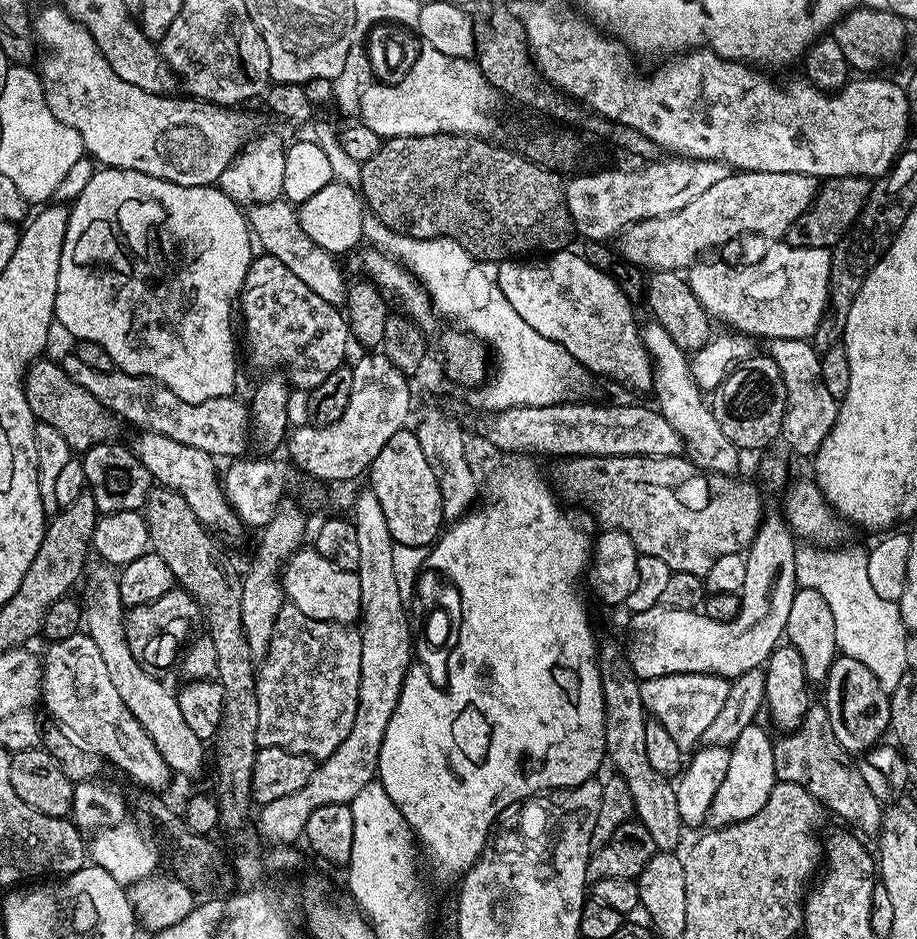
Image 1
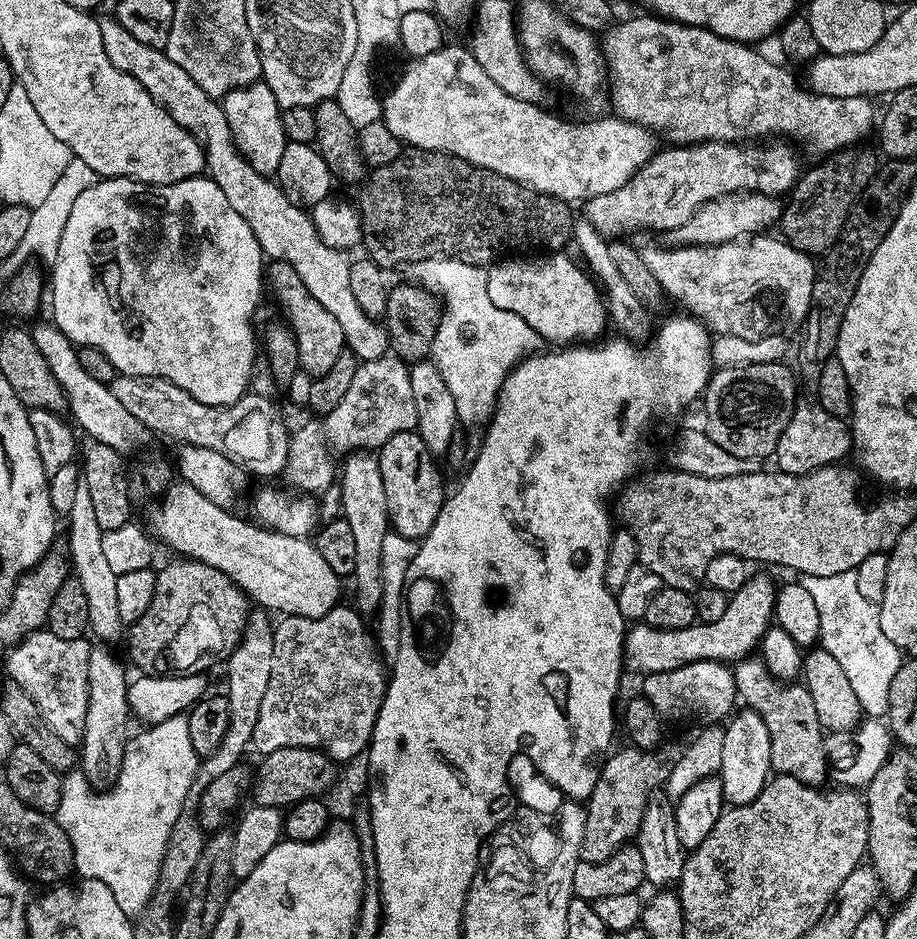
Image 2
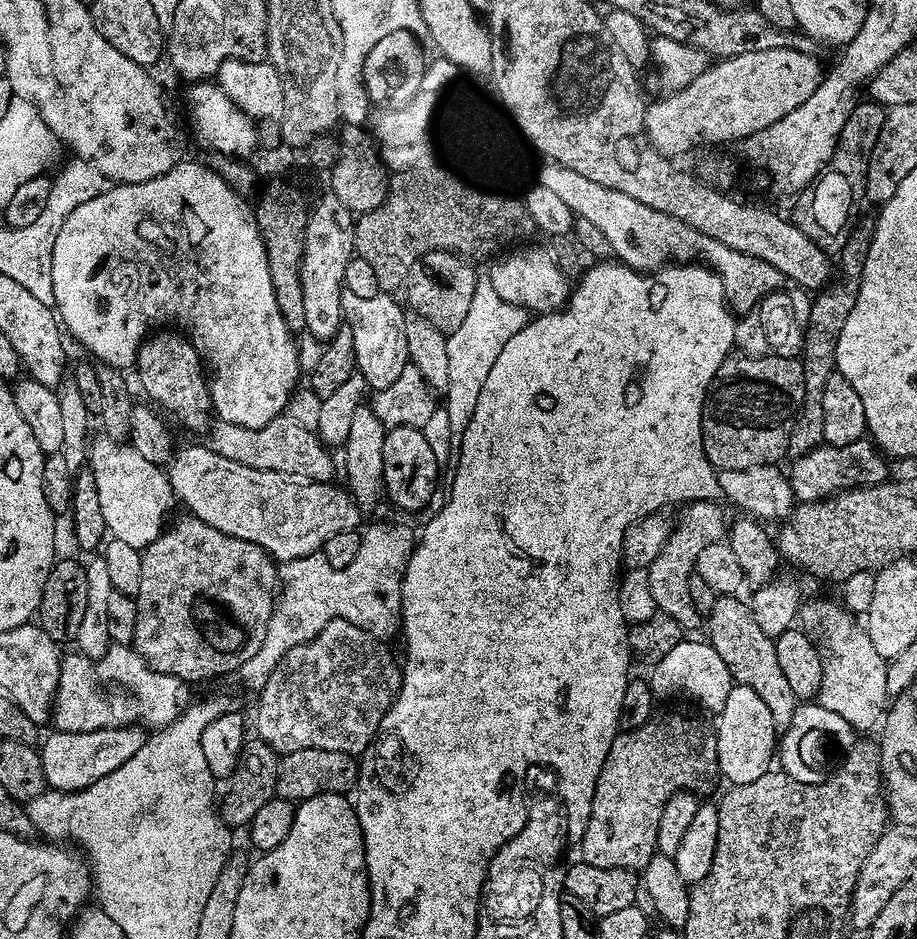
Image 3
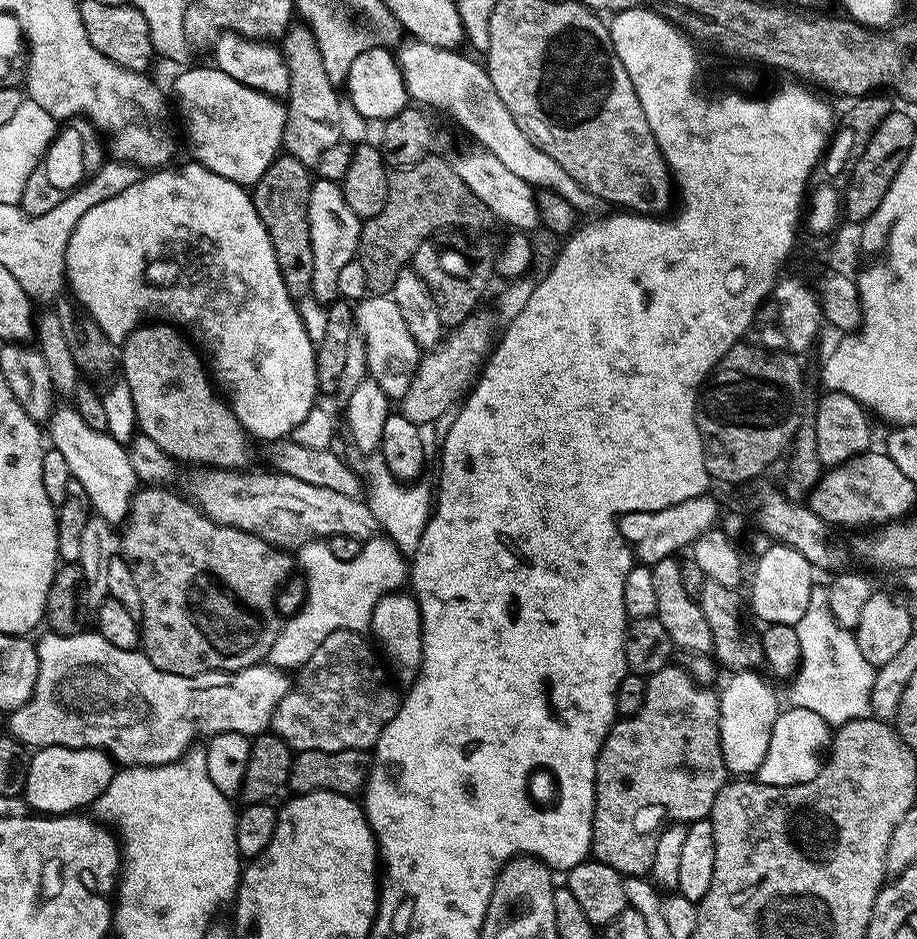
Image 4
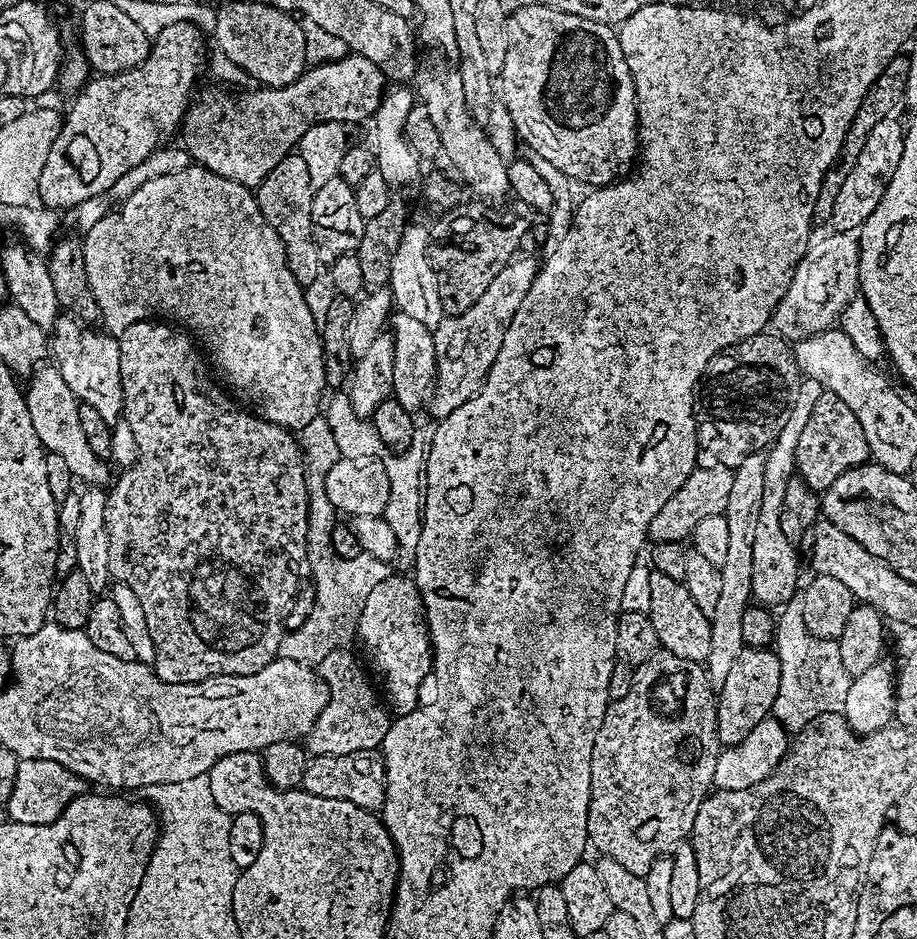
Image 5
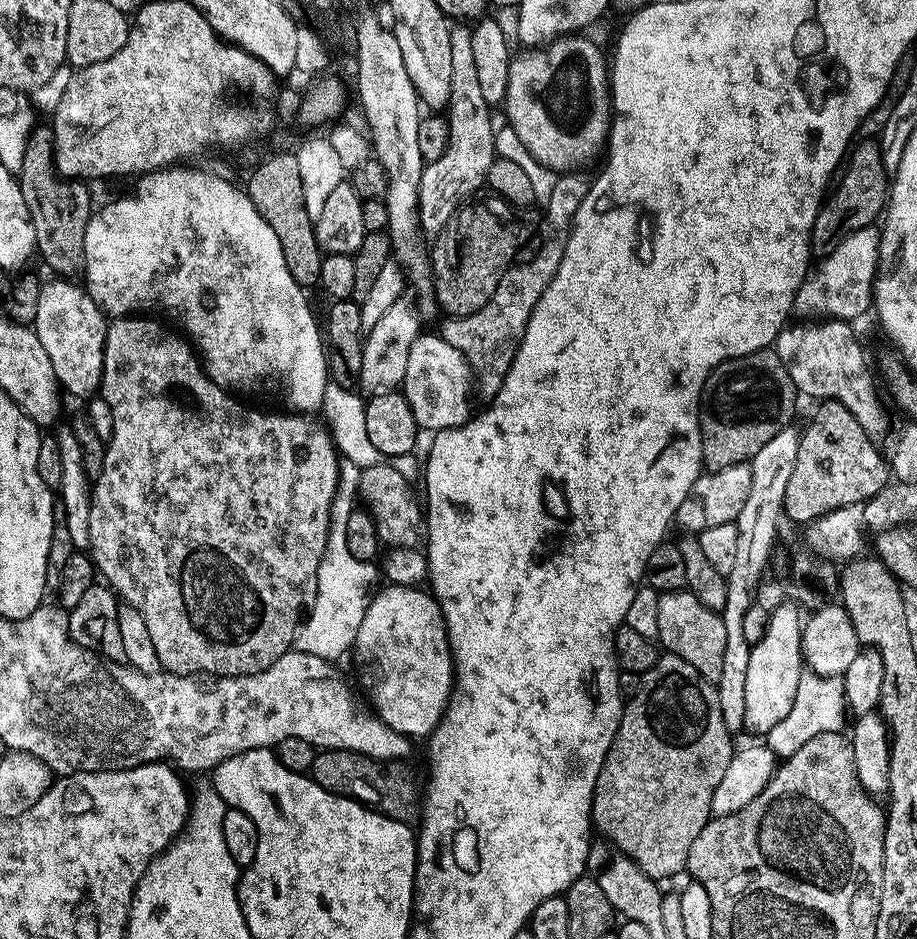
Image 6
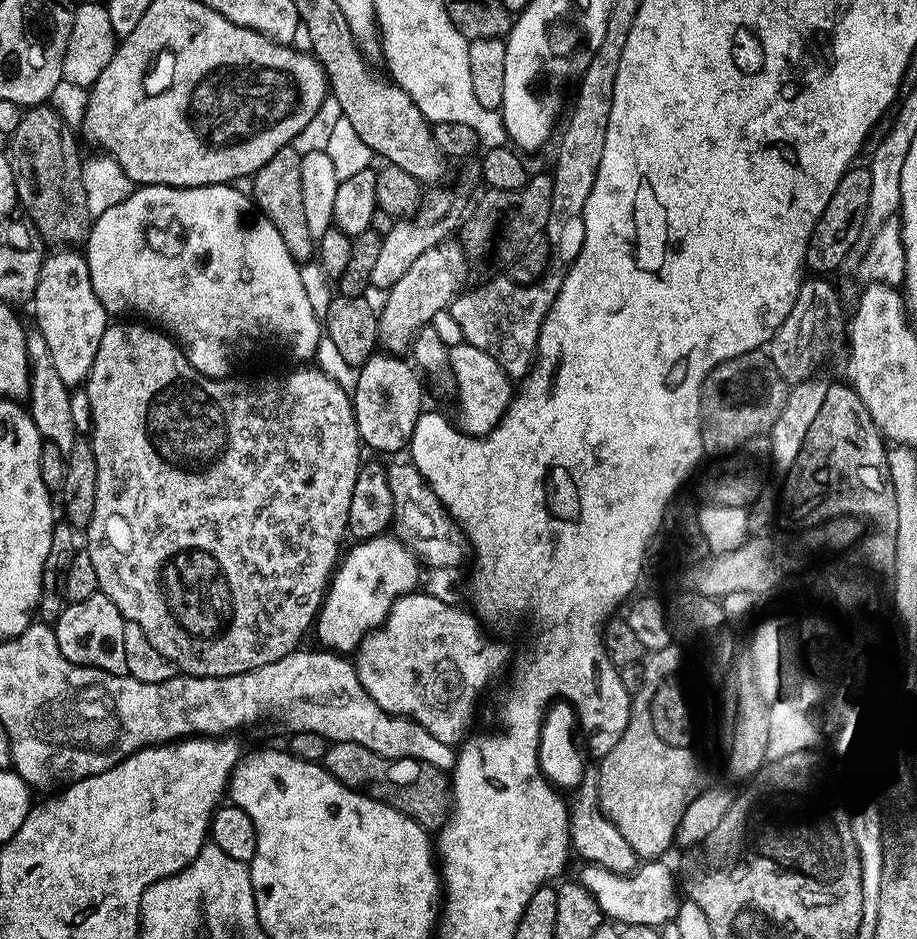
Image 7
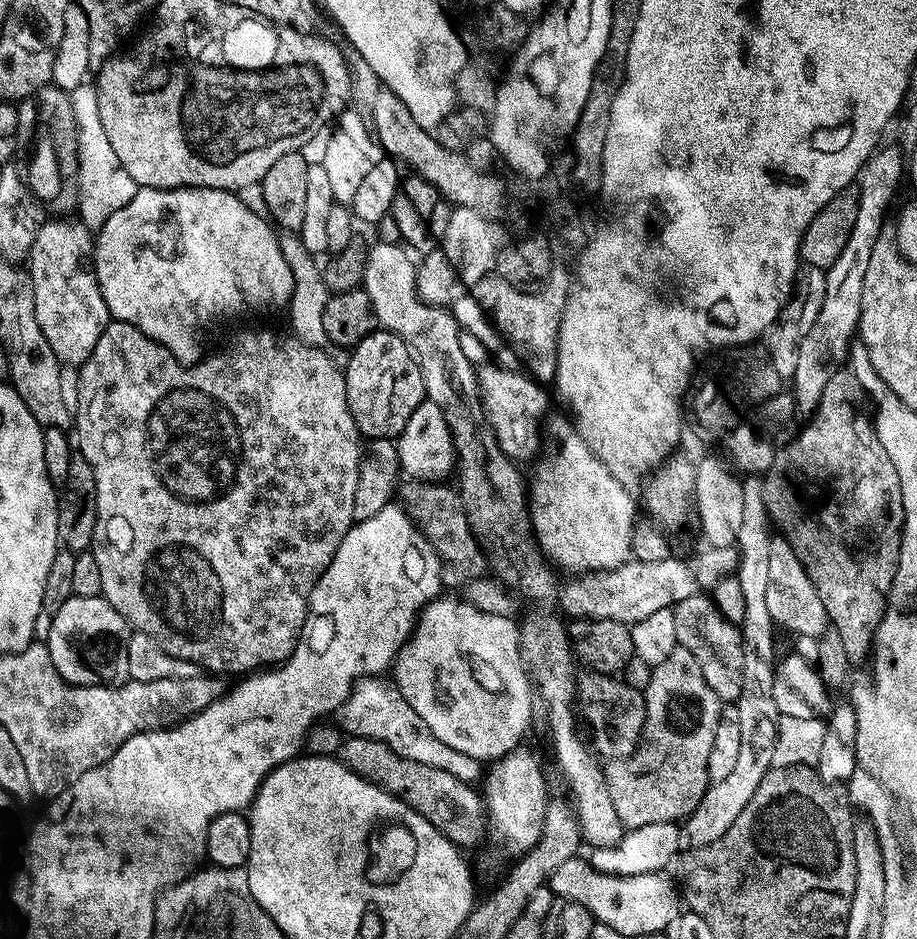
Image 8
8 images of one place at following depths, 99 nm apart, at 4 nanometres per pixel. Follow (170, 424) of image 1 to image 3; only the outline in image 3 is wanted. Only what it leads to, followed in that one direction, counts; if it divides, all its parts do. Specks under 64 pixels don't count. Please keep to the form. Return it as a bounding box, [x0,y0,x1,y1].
[206,414,338,484]

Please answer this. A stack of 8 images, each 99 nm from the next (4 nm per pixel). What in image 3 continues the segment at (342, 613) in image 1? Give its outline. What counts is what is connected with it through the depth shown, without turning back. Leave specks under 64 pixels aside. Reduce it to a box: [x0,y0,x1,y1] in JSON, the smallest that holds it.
[87,435,174,549]

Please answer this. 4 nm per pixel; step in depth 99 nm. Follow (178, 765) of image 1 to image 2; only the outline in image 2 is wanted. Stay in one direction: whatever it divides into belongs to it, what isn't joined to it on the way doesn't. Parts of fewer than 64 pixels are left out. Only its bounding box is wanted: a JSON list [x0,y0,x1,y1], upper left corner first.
[66,475,124,644]

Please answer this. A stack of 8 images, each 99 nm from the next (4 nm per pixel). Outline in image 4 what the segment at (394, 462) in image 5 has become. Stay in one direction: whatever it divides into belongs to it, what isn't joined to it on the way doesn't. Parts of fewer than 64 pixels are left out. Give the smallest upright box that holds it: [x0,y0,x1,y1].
[350,452,435,557]

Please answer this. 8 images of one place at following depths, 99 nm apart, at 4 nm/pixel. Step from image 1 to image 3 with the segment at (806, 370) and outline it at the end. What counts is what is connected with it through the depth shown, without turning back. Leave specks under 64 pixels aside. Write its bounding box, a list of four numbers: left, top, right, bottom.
[786,438,890,503]

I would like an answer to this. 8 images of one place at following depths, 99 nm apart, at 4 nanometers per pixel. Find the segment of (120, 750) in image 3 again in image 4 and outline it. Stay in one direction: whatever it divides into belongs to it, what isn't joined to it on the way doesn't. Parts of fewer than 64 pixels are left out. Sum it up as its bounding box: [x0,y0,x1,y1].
[22,746,114,816]

